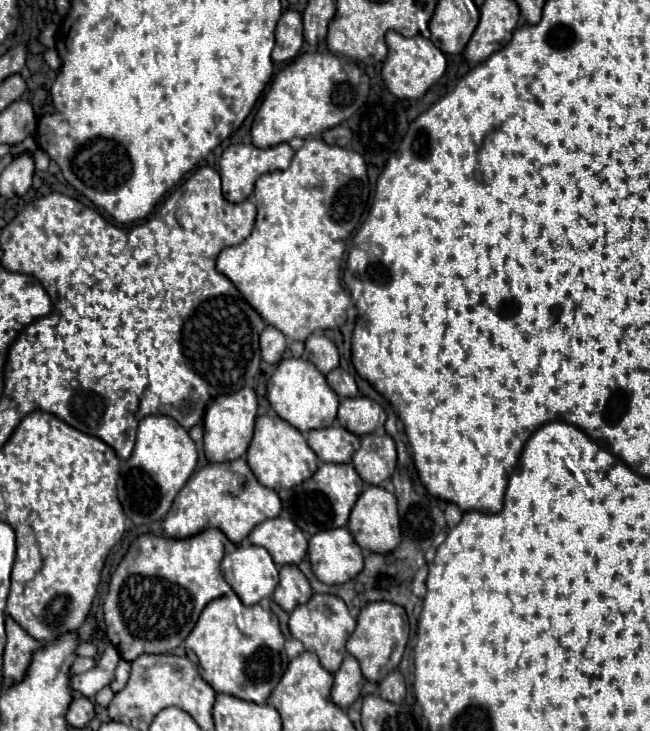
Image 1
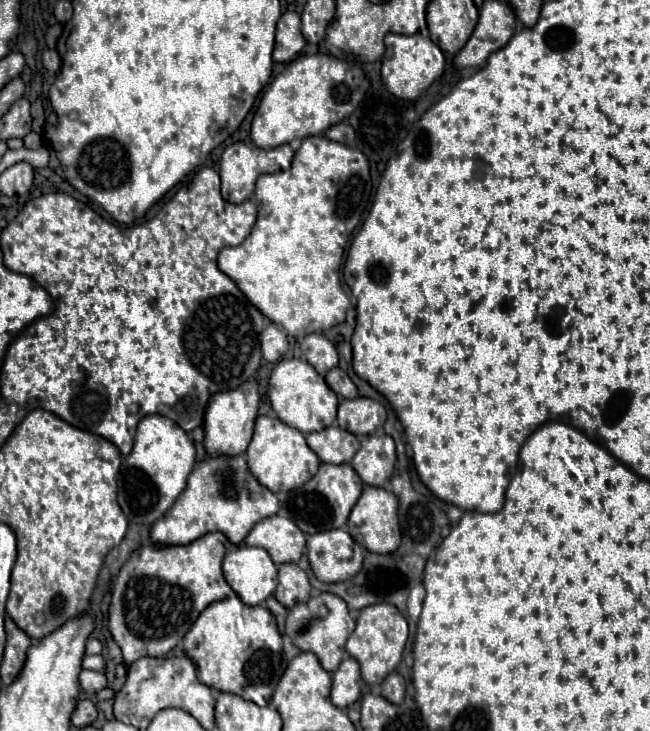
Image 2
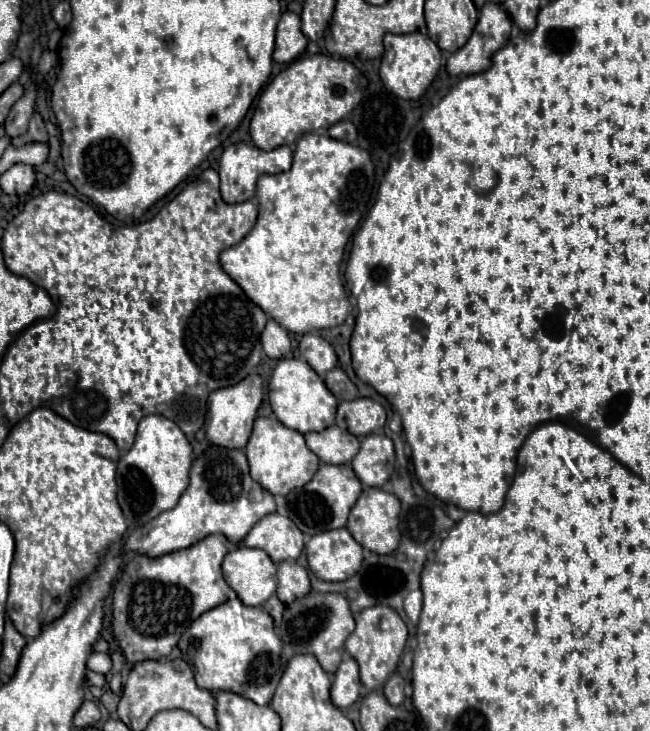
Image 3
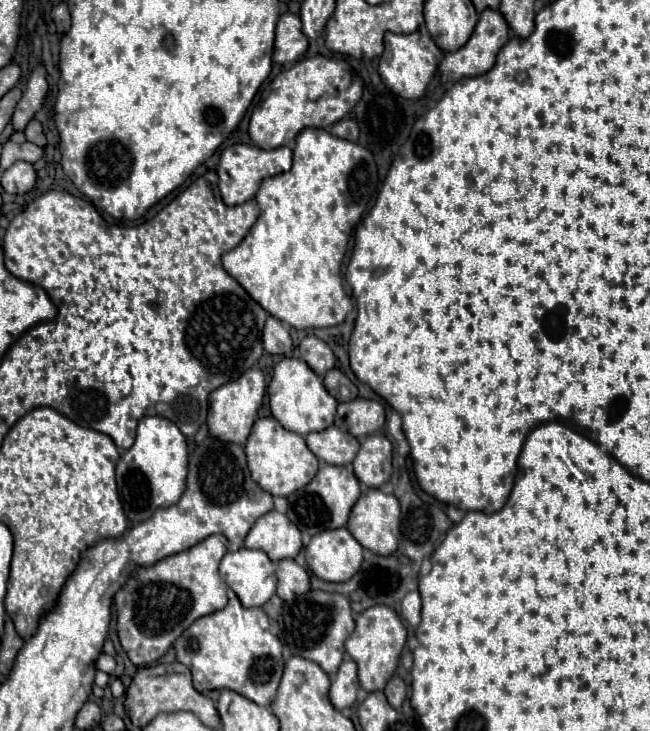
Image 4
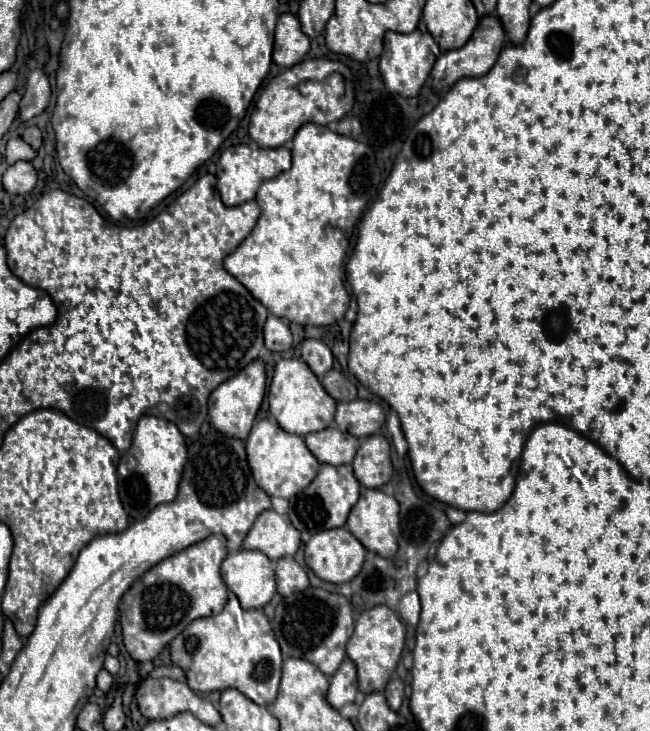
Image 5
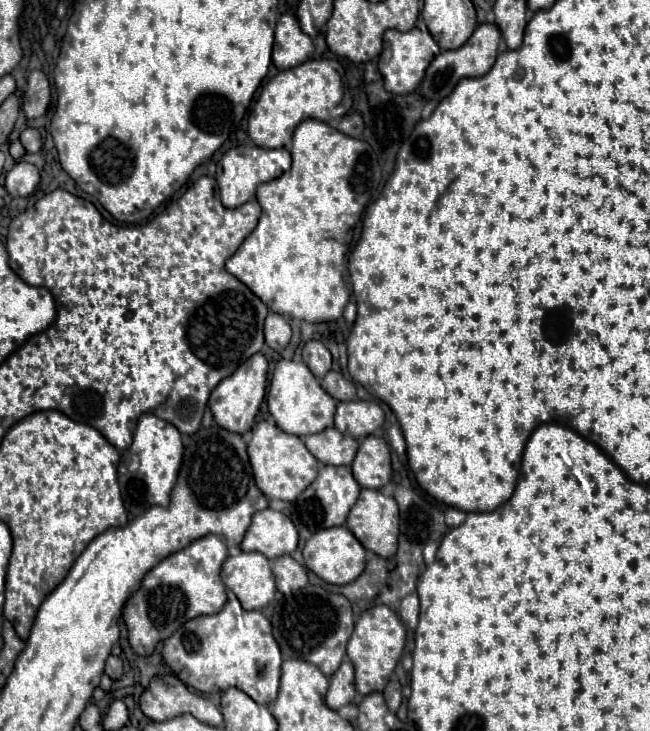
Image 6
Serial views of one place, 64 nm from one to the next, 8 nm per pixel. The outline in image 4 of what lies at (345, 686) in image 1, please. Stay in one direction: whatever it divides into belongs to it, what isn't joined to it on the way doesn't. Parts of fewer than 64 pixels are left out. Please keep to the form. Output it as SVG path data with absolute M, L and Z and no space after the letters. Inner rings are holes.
M346 658L338 672L332 678L330 686L330 702L334 704L336 710L344 710L356 702L356 692L360 688L358 682L358 666L354 660Z

